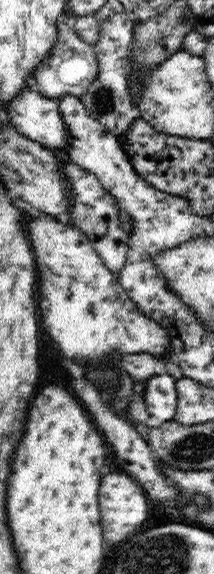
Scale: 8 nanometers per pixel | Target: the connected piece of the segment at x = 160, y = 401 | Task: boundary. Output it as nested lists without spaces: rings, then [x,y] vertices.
[[[168,373],[152,375],[145,381],[146,408],[163,423],[172,421],[177,411],[176,381]]]

